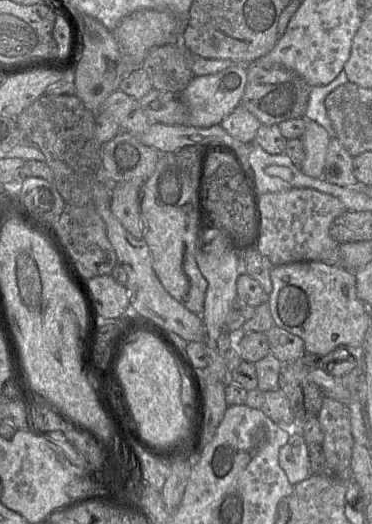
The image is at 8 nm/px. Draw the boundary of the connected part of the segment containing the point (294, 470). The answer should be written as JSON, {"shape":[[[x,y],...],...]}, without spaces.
{"shape":[[[298,428],[291,430],[288,442],[280,448],[279,464],[292,485],[311,475],[308,444]]]}

